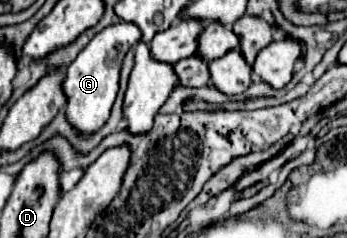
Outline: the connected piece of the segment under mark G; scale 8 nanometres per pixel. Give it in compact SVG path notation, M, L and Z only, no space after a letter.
M118 22L102 32L98 32L88 46L78 54L78 58L68 66L66 70L66 80L62 84L64 94L68 98L66 104L66 116L68 120L80 128L84 134L96 132L110 116L110 108L114 104L116 92L118 92L118 78L120 78L120 66L130 50L138 40L142 38L142 32L136 24L130 22Z

